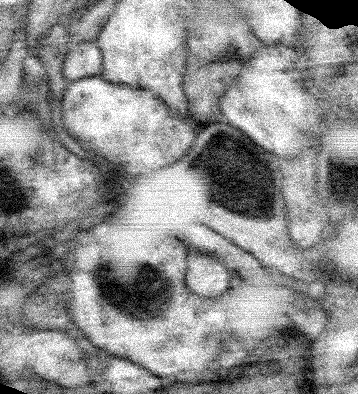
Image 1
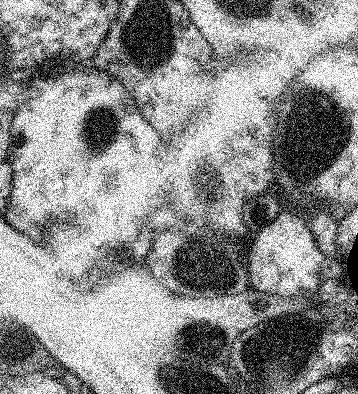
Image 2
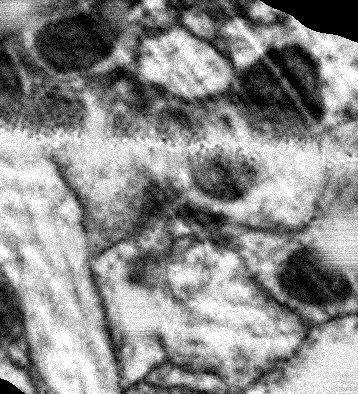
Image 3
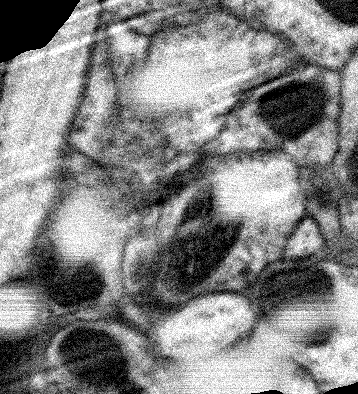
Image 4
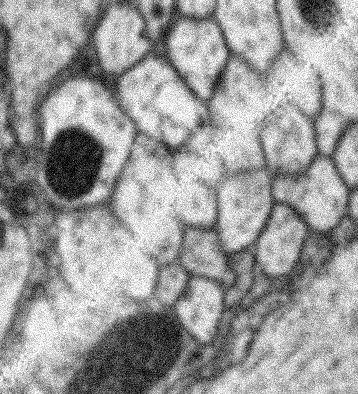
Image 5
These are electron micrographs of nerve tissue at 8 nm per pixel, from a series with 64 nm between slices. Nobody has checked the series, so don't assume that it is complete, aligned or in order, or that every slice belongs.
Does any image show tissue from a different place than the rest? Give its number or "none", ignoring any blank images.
5

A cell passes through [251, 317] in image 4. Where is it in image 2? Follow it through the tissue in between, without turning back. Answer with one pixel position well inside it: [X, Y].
[284, 262]

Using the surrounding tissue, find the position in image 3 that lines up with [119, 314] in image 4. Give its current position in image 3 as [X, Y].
[106, 83]

